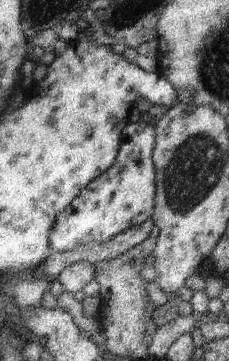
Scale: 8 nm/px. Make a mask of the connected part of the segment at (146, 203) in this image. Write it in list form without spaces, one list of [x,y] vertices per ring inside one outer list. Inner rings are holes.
[[[139,121],[125,126],[113,166],[92,180],[54,220],[49,236],[49,248],[53,252],[64,253],[93,241],[103,242],[133,225],[151,220],[156,193],[152,159],[155,143],[153,125]]]

